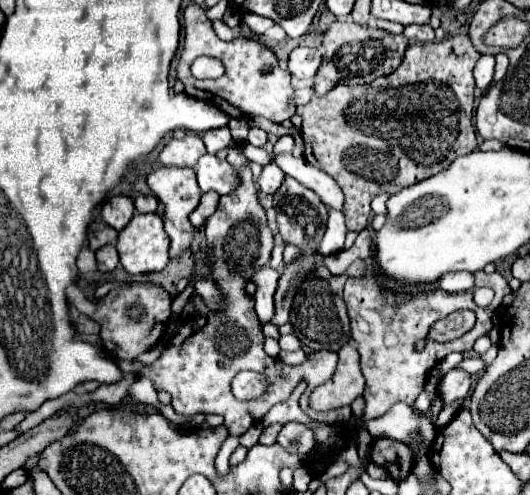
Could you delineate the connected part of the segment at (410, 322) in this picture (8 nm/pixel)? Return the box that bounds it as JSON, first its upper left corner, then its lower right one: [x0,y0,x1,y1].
[344,264,512,420]

